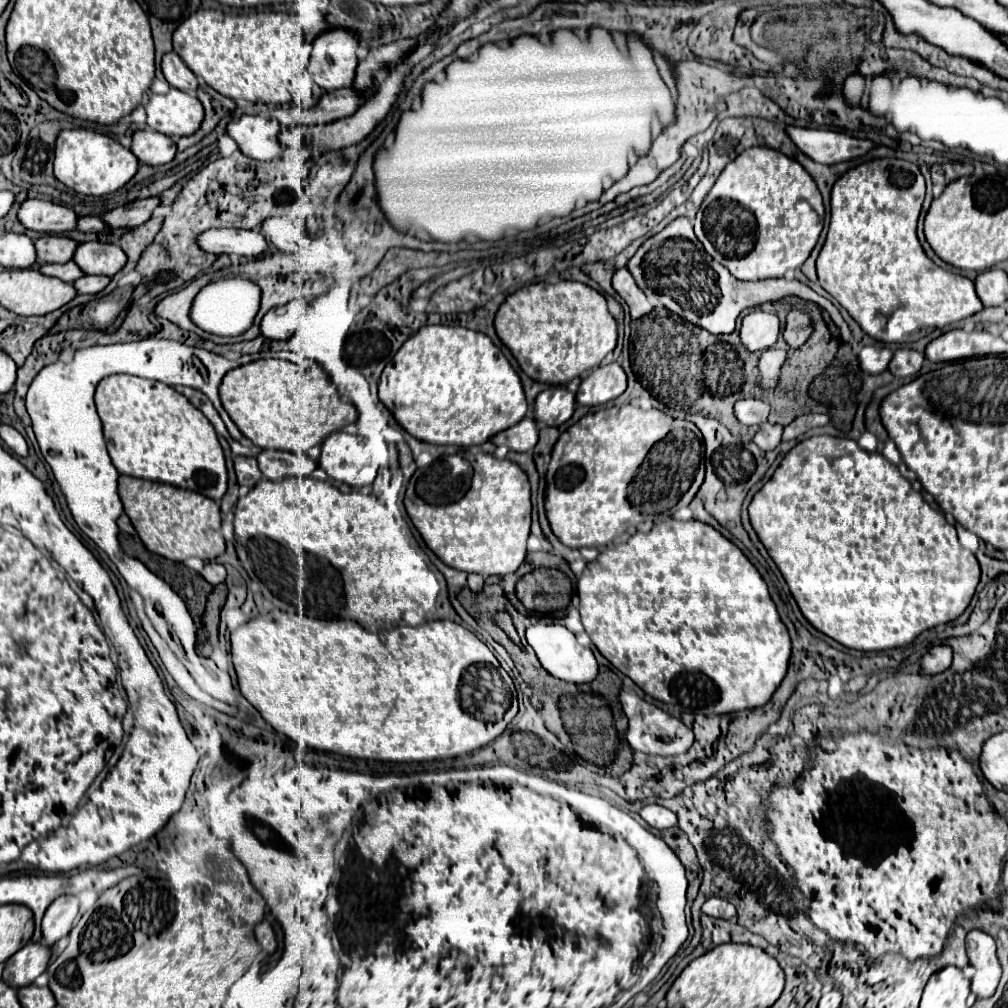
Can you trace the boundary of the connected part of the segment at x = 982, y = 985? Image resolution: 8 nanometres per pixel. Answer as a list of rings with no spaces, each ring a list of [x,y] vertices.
[[[972,930],[966,936],[966,950],[970,964],[976,968],[972,978],[972,992],[978,998],[988,998],[996,992],[1002,976],[1002,966],[996,956],[996,942],[982,930]]]

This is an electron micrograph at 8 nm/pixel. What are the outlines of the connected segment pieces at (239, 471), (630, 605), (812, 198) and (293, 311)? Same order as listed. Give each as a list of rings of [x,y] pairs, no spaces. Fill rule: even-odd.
[[[236,456],[234,458],[234,470],[236,470],[236,476],[238,476],[238,484],[246,484],[248,488],[252,488],[262,478],[256,458]]]
[[[666,520],[656,526],[652,526],[650,532],[634,534],[628,542],[618,544],[614,548],[606,548],[600,552],[600,556],[594,562],[586,564],[586,570],[576,582],[576,590],[580,596],[580,616],[582,616],[582,626],[598,652],[614,666],[618,668],[624,676],[628,676],[636,686],[640,686],[648,696],[652,696],[658,702],[678,706],[682,712],[694,712],[694,714],[728,714],[736,710],[748,710],[756,706],[764,706],[774,690],[780,686],[782,678],[786,676],[788,670],[788,658],[790,658],[790,636],[786,626],[782,624],[776,606],[768,594],[768,588],[764,580],[760,578],[758,570],[748,562],[748,558],[730,542],[726,540],[720,532],[716,532],[712,526],[698,522],[698,520]]]
[[[758,146],[744,150],[744,154],[726,164],[696,214],[694,232],[706,252],[724,264],[738,280],[764,280],[782,278],[788,270],[800,268],[814,250],[822,226],[824,204],[812,176],[808,176],[808,172],[786,154]]]
[[[304,298],[292,300],[290,304],[280,308],[272,308],[272,312],[268,312],[260,322],[260,336],[268,340],[288,340],[298,328],[302,310]]]

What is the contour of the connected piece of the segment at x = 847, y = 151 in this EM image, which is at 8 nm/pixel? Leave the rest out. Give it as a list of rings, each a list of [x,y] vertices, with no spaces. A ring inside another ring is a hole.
[[[786,126],[784,128],[790,140],[820,164],[838,164],[858,156],[864,156],[872,144],[868,140],[860,140],[842,132],[820,130],[820,128],[800,128],[800,126]]]

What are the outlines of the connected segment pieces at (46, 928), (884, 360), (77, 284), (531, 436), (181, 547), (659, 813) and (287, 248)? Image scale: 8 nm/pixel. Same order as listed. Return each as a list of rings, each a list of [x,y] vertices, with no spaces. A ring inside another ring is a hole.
[[[58,896],[44,912],[42,918],[42,940],[46,946],[52,946],[62,936],[66,936],[72,928],[72,920],[78,914],[78,898],[76,896]]]
[[[864,346],[858,354],[860,368],[870,374],[884,372],[884,370],[876,370],[876,368],[888,368],[890,358],[892,358],[892,352],[886,346]]]
[[[82,276],[74,280],[72,286],[76,288],[78,294],[98,294],[100,290],[106,288],[108,282],[110,282],[108,276]]]
[[[524,418],[518,424],[514,424],[512,428],[500,432],[494,436],[496,444],[506,444],[510,450],[514,452],[528,452],[536,446],[538,442],[538,428],[534,418]]]
[[[132,476],[118,478],[118,494],[122,498],[124,512],[128,514],[128,534],[134,534],[136,528],[142,544],[150,552],[183,563],[198,573],[202,571],[203,564],[224,554],[226,542],[220,532],[220,506],[212,498],[170,484],[150,482]]]
[[[648,804],[648,806],[644,806],[644,808],[640,810],[640,816],[642,816],[642,820],[644,820],[648,826],[652,826],[652,828],[656,828],[656,830],[666,830],[666,828],[676,826],[676,816],[674,816],[668,808],[658,806],[658,804]]]
[[[268,218],[258,228],[264,236],[268,236],[268,242],[278,248],[280,252],[296,252],[300,248],[300,240],[304,236],[304,228],[296,226],[290,218]]]

